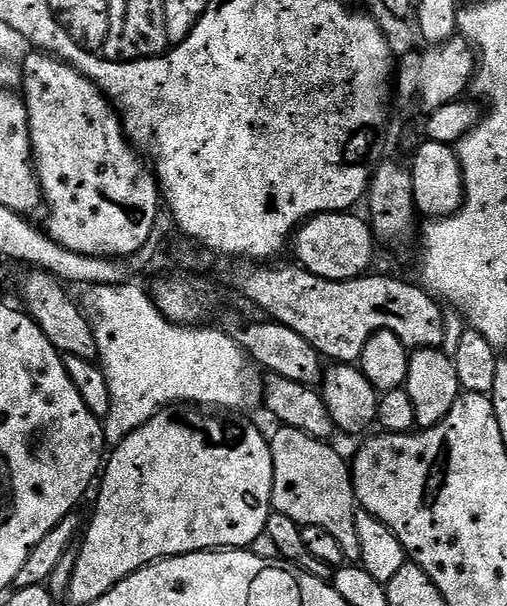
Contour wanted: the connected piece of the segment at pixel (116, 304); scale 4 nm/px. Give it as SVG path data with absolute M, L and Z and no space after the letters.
M134 281L117 283L116 285L100 285L93 288L92 295L94 300L90 304L85 304L84 311L92 320L94 336L96 337L96 345L98 346L97 362L102 368L104 377L108 381L108 397L112 397L112 405L108 409L102 428L106 434L106 442L110 445L117 445L120 441L124 441L124 437L128 437L136 429L140 429L147 421L162 410L164 407L172 407L175 405L197 405L207 409L242 409L246 403L246 366L248 360L246 354L235 345L235 343L224 334L221 329L214 331L210 327L202 327L203 325L183 325L181 323L173 323L165 319L158 311L158 306L154 304L153 298L142 287L137 287Z

